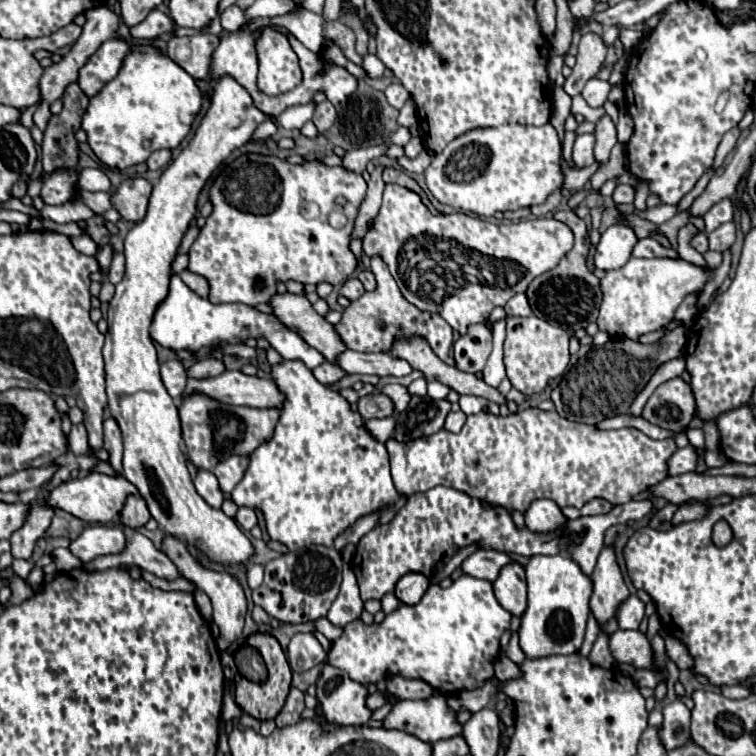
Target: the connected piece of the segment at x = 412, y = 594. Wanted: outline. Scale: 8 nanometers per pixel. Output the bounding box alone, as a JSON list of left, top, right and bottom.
[394,572,430,606]

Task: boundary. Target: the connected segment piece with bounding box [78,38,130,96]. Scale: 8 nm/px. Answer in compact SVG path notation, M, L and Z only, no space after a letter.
M120 38L106 40L78 72L78 86L82 92L94 96L106 82L110 82L118 74L128 50L130 46Z

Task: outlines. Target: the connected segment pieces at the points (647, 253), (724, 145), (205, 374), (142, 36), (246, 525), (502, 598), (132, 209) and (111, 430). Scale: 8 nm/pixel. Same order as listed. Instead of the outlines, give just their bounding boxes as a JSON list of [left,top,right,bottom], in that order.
[[632,238,678,258],[712,128,740,170],[188,358,226,378],[130,8,174,40],[236,508,258,532],[494,564,526,616],[110,176,152,222],[104,418,122,472]]

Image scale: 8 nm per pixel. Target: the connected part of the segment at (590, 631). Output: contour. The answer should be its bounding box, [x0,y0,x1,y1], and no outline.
[580,614,600,656]

